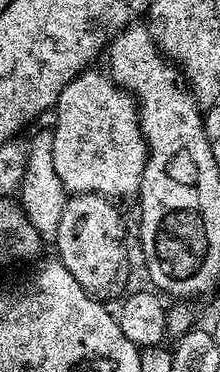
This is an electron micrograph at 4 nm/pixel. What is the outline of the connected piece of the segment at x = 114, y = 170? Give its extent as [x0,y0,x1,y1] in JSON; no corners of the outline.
[53,67,147,198]

